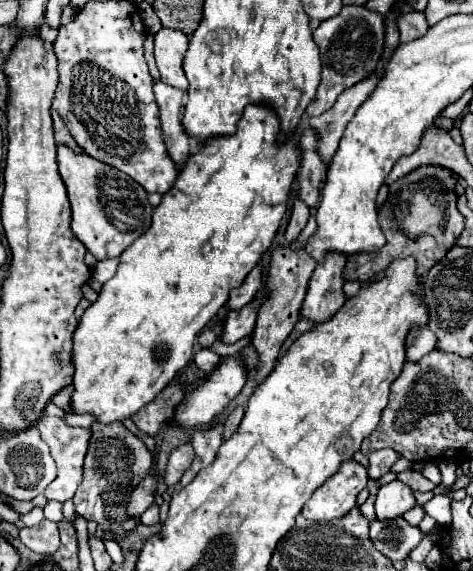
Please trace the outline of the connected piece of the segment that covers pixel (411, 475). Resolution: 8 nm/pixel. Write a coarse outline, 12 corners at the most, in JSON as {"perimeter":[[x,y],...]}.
{"perimeter":[[417,470],[397,476],[415,492],[433,490],[435,484]]}

